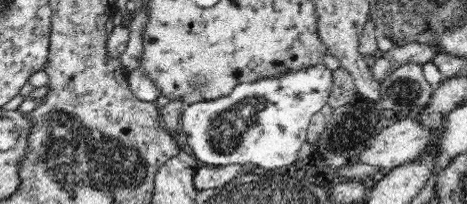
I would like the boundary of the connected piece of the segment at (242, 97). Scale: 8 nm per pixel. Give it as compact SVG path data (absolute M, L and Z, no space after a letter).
M324 64L308 69L291 71L280 79L262 79L256 83L242 83L230 95L215 100L202 100L184 107L180 119L180 132L186 137L186 145L192 149L193 156L206 166L224 167L240 164L240 173L252 174L255 171L272 173L282 171L286 165L298 160L302 144L307 141L306 134L312 115L328 103L333 89L332 70Z

